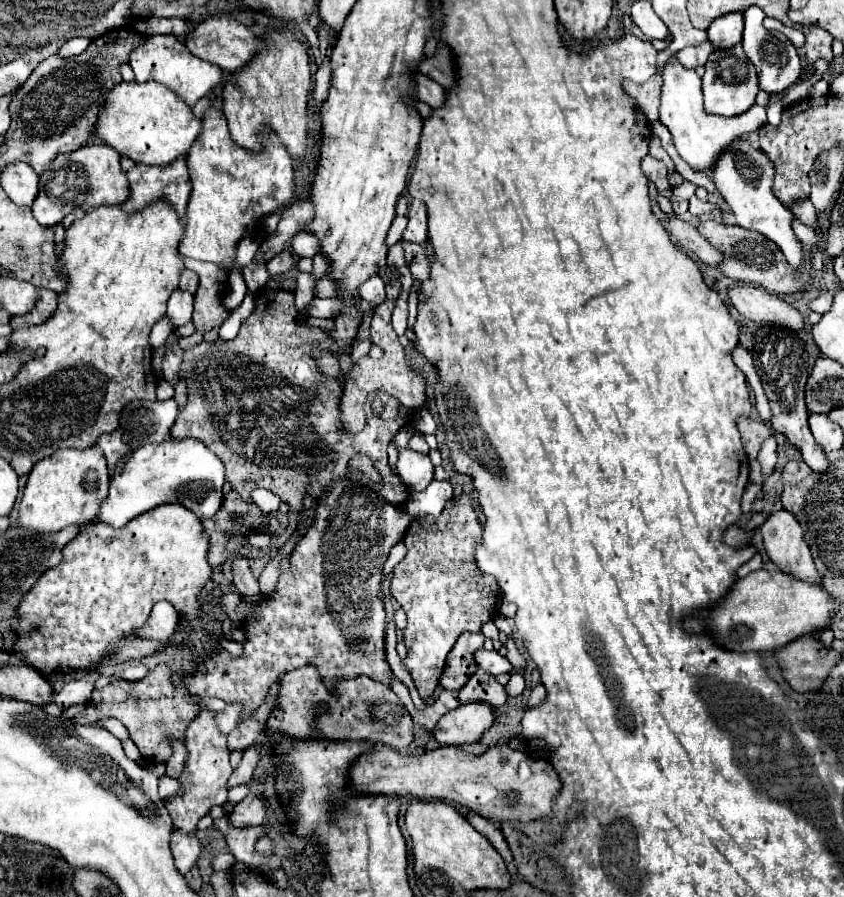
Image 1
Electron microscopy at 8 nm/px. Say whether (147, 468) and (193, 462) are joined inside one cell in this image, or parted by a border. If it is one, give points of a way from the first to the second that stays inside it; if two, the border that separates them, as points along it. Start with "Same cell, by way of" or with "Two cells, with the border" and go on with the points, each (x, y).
Same cell, by way of (172, 470)

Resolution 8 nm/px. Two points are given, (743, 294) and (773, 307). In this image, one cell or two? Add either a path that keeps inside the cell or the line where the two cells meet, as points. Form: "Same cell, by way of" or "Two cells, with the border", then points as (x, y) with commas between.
Same cell, by way of (758, 304)

